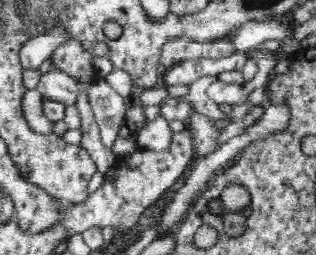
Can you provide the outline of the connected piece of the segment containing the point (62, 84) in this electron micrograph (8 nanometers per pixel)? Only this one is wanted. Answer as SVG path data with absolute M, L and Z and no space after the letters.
M51 69L49 72L42 73L36 89L44 99L65 106L76 105L77 86L75 79L67 72Z

